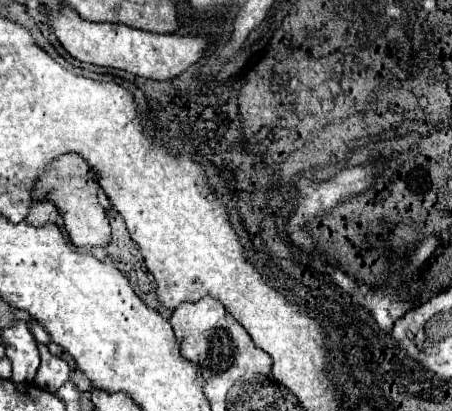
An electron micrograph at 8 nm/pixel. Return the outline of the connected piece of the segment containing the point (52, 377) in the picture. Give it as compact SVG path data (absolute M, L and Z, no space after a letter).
M40 345L40 357L42 357L42 361L40 361L38 373L34 377L34 383L48 393L56 393L58 387L68 381L70 367L66 361L52 355L46 345Z

